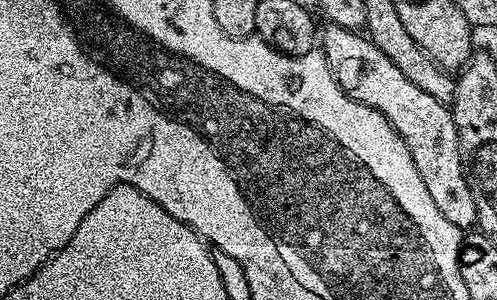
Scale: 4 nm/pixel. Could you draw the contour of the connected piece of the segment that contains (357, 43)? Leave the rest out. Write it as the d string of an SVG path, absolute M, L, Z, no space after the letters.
M328 24L325 29L322 51L340 89L350 99L381 112L390 126L394 126L410 150L410 158L414 158L414 166L418 166L418 174L422 174L422 182L426 182L426 190L438 211L461 230L475 229L474 194L470 194L470 186L464 177L458 130L454 126L451 107L418 90L418 86L414 86L414 82L410 82L410 78L406 78L406 74L402 74L402 70L398 70L398 66L394 66L394 62L390 62L367 35L337 24Z

